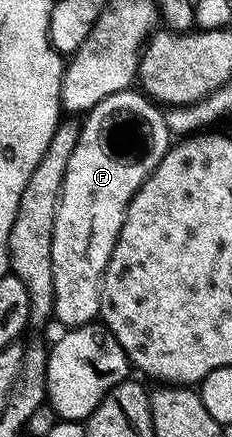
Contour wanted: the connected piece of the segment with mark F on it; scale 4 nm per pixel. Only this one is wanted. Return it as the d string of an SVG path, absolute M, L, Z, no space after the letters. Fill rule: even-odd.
M134 89L109 96L109 100L86 115L82 128L81 140L77 140L73 160L69 160L69 172L65 172L65 184L57 208L57 224L53 228L54 321L60 322L63 328L89 326L100 317L103 277L113 256L113 248L117 248L127 209L151 173L159 167L161 160L165 160L173 145L166 113L146 94Z

